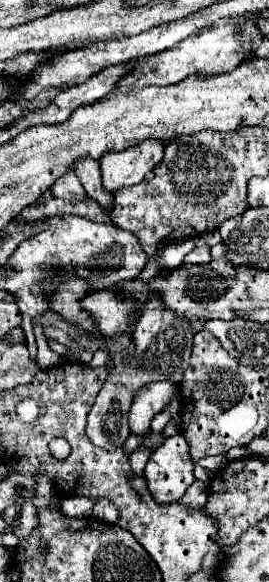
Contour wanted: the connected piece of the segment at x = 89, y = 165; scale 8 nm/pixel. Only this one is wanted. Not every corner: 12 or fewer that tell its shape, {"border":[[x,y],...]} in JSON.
{"border":[[76,159],[74,173],[104,209],[112,193],[102,187],[96,159]]}

